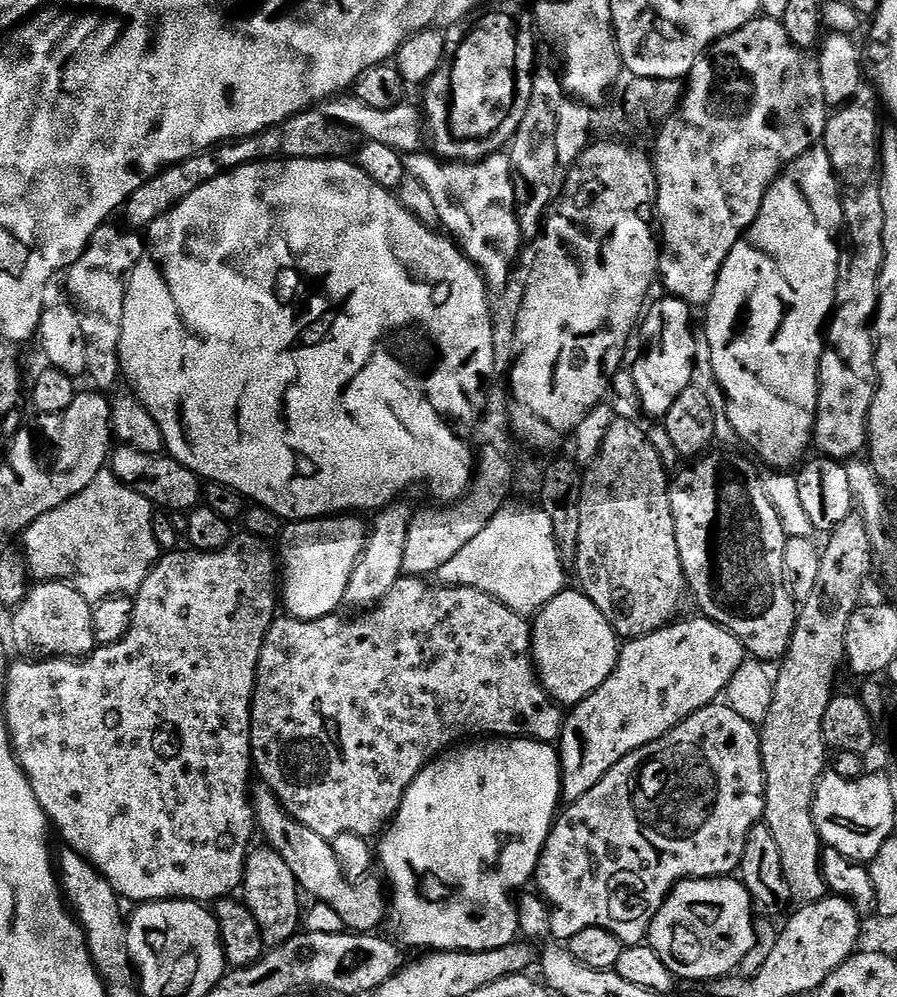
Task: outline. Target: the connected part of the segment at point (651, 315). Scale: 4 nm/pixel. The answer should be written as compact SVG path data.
M665 295L656 305L647 309L642 320L642 332L648 339L644 357L631 369L638 386L640 410L646 417L664 418L668 411L682 398L688 388L693 387L696 376L696 336L692 333L693 309L678 298Z

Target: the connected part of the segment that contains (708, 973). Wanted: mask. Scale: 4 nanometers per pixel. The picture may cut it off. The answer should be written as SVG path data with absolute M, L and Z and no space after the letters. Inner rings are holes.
M739 879L682 880L660 907L647 943L654 951L666 954L668 969L681 981L723 980L739 969L746 954L755 946L752 910L752 896Z

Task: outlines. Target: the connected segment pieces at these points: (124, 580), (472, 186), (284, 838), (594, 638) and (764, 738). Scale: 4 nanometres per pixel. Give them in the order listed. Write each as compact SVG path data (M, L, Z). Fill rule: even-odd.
M111 471L100 472L72 500L50 510L38 518L23 533L22 555L28 562L28 571L40 582L63 582L69 584L82 598L93 602L110 600L114 596L135 597L144 585L162 553L155 541L154 509L152 503L142 494L130 490L113 476Z
M503 151L475 164L441 162L435 155L404 156L404 171L426 186L438 210L440 228L460 245L460 251L484 274L485 284L500 288L512 276L512 263L520 252L520 220L514 211L512 157Z
M260 786L260 789L255 789L253 793L253 808L256 814L257 827L259 831L266 834L269 847L274 849L276 853L282 856L294 874L299 887L307 894L312 896L311 899L317 900L319 903L324 903L337 914L339 923L347 930L358 932L361 934L375 933L383 920L386 920L388 914L388 902L383 888L373 878L363 879L361 882L353 882L341 870L341 866L333 852L332 845L329 841L324 840L321 835L315 834L309 827L303 826L294 817L282 807L280 800L277 798L267 786Z
M575 591L559 592L544 609L536 613L532 624L532 658L536 661L540 682L548 695L561 706L578 705L590 694L594 694L594 690L598 690L598 686L602 686L602 682L606 682L606 678L610 678L616 669L621 649L616 631L610 622L606 622L602 610L598 610L598 606L594 606L594 602L590 602L583 591Z
M849 522L831 533L827 540L828 545L823 545L822 548L818 586L814 588L812 597L803 601L803 626L797 627L796 633L792 636L792 647L789 648L786 659L779 665L780 673L775 673L776 689L770 702L770 714L766 714L759 729L766 782L763 823L767 824L770 833L778 842L784 879L789 883L793 897L797 901L800 899L799 903L804 906L816 904L829 895L828 882L824 879L822 867L822 841L812 813L816 807L816 790L830 768L830 749L823 734L823 722L832 697L837 691L836 671L845 663L846 630L850 630L850 618L862 603L860 595L863 594L864 583L872 572L872 564L874 568L872 543L863 523Z

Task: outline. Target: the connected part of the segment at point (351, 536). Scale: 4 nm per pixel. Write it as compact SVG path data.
M337 514L322 520L297 520L282 532L282 608L298 620L321 620L344 604L350 576L364 553L366 524L356 514Z

